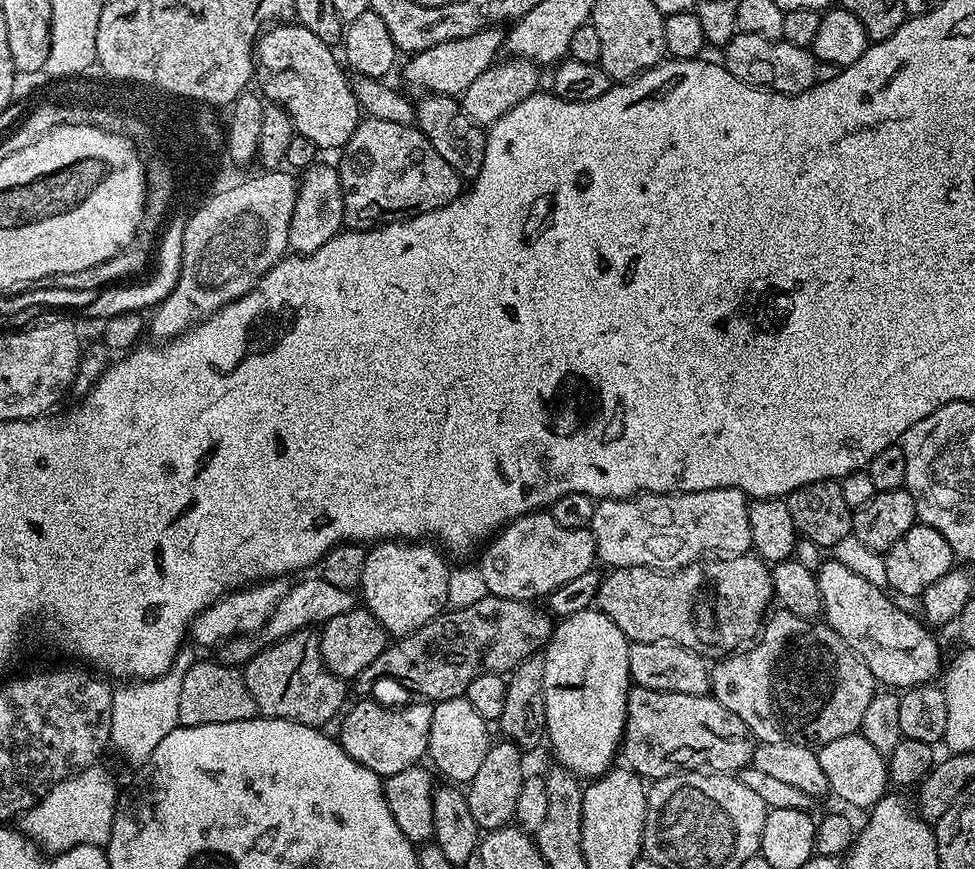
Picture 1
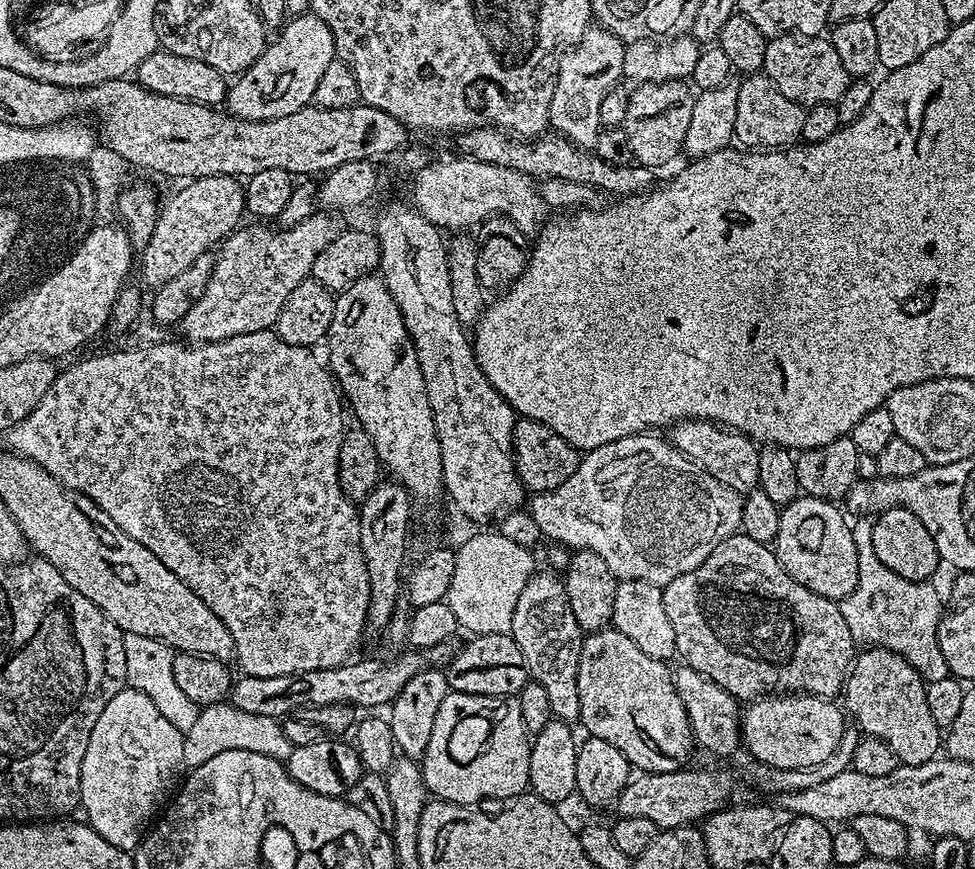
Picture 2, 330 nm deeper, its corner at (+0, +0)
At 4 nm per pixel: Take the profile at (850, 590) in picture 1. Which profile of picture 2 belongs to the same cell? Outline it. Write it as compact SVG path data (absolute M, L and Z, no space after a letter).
M803 494L797 496L794 502L780 509L774 551L790 578L822 598L839 602L858 586L859 568L849 521L844 521L845 513L836 508L839 507L831 500Z

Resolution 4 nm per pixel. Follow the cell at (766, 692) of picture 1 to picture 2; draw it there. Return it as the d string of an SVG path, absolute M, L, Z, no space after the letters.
M743 534L727 536L690 574L682 574L674 578L674 582L663 585L664 601L666 602L666 615L670 618L670 626L674 626L674 642L676 643L676 656L679 657L687 667L698 670L698 674L704 674L710 678L710 682L718 682L722 690L726 690L740 702L751 702L761 699L769 694L807 694L809 696L823 696L825 698L836 698L840 692L840 687L845 687L848 672L852 668L854 659L854 641L850 628L846 624L846 618L842 616L842 610L839 603L834 600L827 600L814 590L802 586L780 564L775 551L769 545L754 542L754 539L748 538Z

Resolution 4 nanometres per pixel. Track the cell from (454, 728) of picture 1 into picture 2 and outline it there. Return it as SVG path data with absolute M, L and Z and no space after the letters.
M449 691L446 702L442 702L442 706L438 709L438 718L434 718L434 731L430 734L430 746L426 746L426 754L422 761L424 784L435 799L449 800L452 804L476 806L479 805L479 800L504 800L500 802L508 802L529 791L531 749L530 733L528 727L522 722L519 699L510 696L483 696L482 694L462 694L461 692Z

